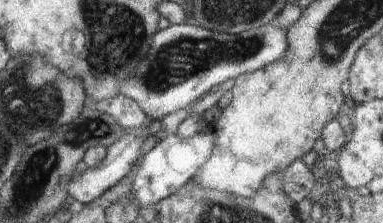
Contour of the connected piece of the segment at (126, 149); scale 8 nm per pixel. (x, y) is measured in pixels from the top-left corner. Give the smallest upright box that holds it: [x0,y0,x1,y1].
[66,122,157,205]

